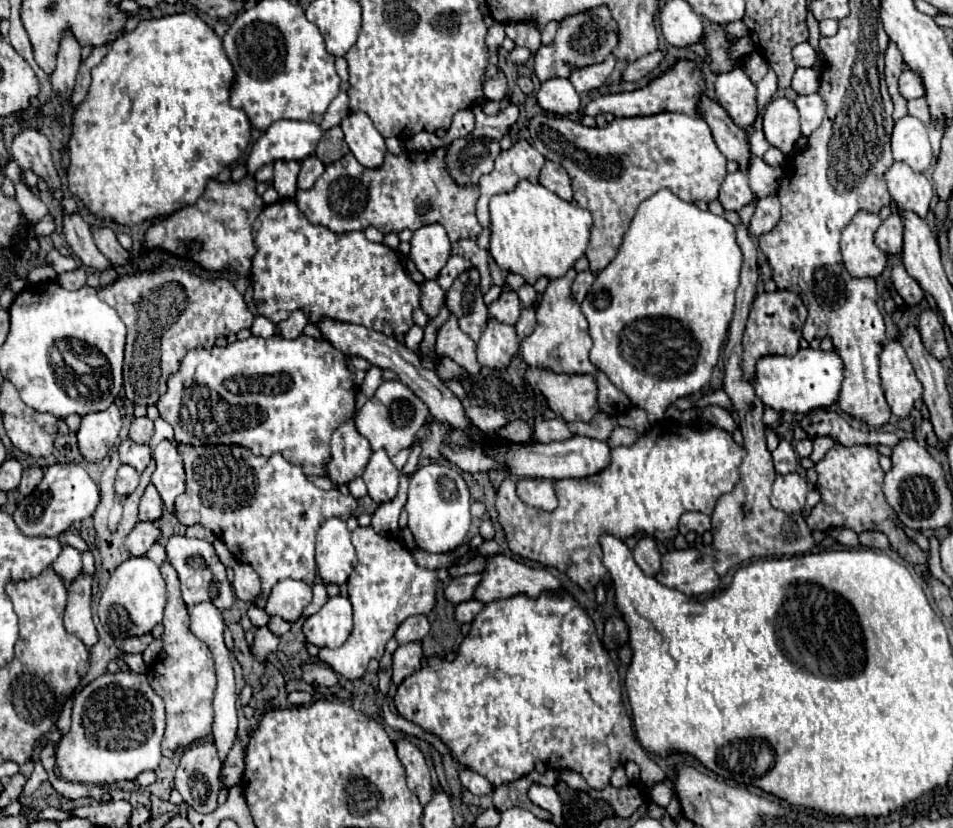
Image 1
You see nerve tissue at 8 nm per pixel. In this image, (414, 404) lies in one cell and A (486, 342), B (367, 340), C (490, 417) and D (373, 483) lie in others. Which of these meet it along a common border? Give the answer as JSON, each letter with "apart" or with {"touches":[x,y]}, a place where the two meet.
{"A":"apart","B":{"touches":[416,396]},"C":"apart","D":{"touches":[384,450]}}

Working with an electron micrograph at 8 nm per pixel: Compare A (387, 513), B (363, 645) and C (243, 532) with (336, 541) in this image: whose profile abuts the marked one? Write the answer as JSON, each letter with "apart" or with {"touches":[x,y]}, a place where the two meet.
{"A":"apart","B":{"touches":[355,558]},"C":{"touches":[315,539]}}

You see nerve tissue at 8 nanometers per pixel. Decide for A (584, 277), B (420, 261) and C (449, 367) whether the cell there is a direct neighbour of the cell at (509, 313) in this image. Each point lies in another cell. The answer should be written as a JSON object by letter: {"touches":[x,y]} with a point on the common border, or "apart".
{"A":"apart","B":"apart","C":"apart"}

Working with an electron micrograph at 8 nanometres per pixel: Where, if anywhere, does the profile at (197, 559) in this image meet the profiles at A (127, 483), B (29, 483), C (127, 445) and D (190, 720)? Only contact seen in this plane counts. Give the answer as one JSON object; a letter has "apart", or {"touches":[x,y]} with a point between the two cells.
{"A":"apart","B":"apart","C":"apart","D":{"touches":[178,580]}}

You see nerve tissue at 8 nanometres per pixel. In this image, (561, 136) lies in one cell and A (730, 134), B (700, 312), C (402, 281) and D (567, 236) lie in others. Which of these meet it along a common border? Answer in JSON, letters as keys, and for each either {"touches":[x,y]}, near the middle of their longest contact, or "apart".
{"A":{"touches":[712,137]},"B":{"touches":[634,215]},"C":"apart","D":{"touches":[591,223]}}

